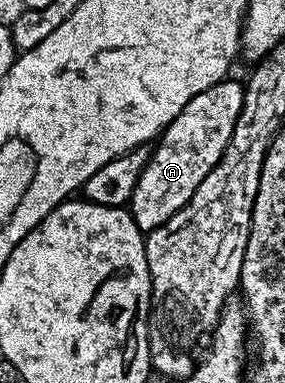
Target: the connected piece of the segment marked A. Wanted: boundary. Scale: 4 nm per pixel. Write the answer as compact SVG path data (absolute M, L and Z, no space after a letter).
M227 79L216 83L208 87L208 91L200 91L200 95L196 95L196 99L192 99L180 115L176 115L174 122L162 130L128 206L128 212L133 215L143 235L168 223L168 219L172 219L172 215L176 215L188 199L192 199L196 187L204 183L208 171L220 163L232 139L245 94L241 80Z

